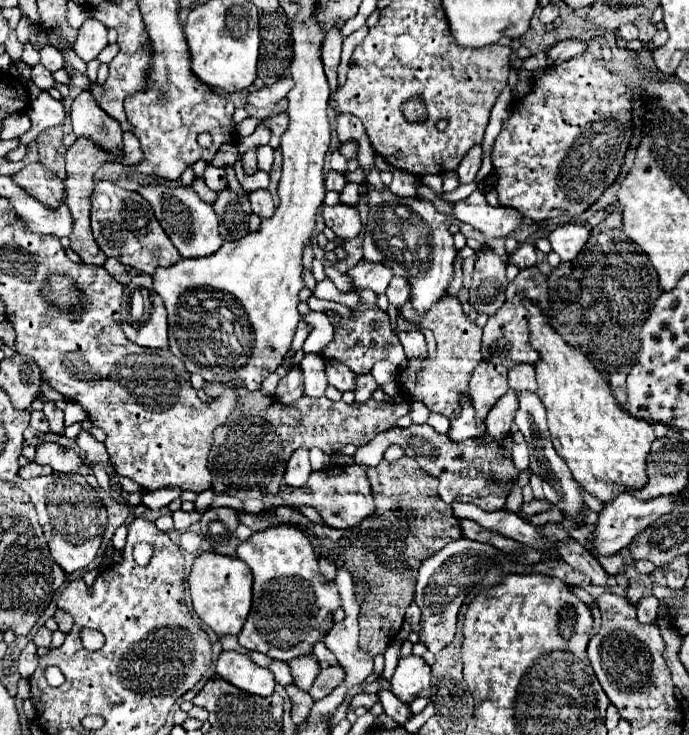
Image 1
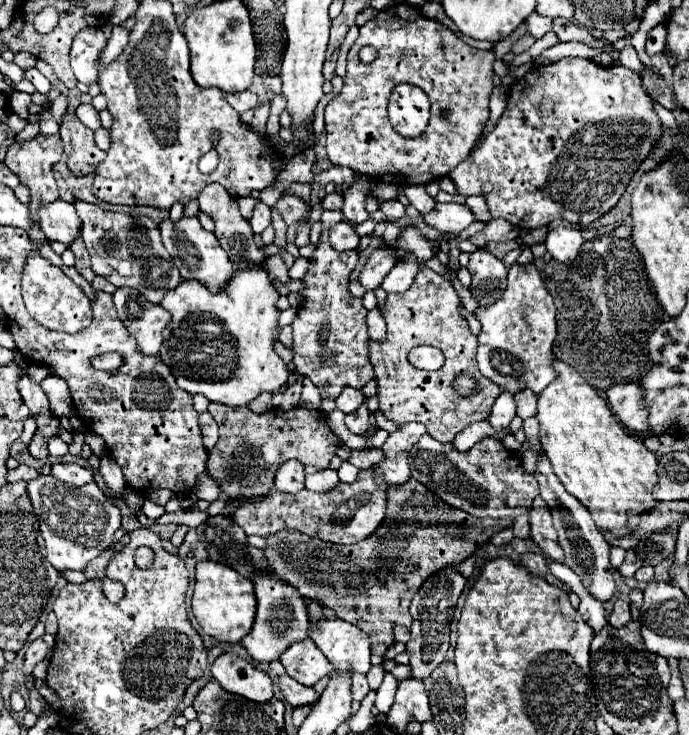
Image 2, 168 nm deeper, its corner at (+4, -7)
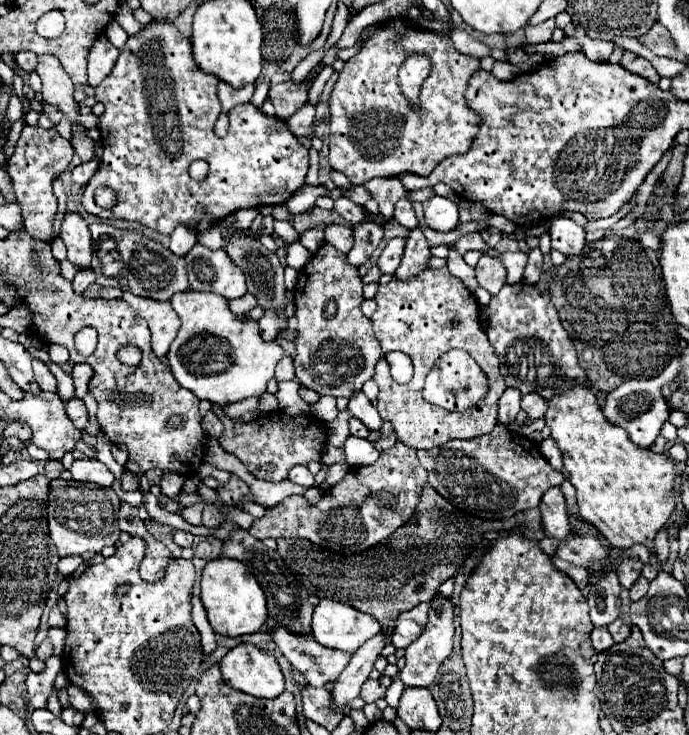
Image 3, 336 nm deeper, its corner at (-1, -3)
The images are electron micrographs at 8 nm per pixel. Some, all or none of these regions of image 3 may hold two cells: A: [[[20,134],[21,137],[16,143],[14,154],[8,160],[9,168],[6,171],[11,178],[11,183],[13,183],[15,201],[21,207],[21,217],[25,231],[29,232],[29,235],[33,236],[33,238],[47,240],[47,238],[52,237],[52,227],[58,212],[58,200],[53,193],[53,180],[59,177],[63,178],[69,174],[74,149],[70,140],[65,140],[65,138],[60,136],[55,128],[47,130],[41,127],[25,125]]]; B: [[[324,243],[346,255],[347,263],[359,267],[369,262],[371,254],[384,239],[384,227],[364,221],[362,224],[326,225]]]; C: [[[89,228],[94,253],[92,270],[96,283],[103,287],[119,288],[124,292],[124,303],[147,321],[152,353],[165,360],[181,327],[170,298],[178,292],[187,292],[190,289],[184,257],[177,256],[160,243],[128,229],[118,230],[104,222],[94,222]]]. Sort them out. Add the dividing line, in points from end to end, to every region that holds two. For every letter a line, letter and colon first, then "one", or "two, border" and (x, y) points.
A: one
B: two, border (352, 225), (353, 244), (346, 255)
C: two, border (124, 293), (130, 291), (144, 297), (169, 300)

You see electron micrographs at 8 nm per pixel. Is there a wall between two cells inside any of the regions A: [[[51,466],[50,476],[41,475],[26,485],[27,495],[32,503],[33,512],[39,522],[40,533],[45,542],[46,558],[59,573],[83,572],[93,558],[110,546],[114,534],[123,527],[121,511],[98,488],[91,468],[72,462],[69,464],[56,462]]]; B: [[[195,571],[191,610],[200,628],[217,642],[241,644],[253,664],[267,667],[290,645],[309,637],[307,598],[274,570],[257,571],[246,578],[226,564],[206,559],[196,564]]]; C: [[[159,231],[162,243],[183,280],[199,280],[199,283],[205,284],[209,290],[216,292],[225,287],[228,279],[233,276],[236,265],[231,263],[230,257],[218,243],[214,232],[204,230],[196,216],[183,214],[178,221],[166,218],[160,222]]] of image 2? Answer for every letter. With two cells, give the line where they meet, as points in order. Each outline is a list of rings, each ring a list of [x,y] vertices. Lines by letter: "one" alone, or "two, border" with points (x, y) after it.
A: two, border (51, 475), (69, 485), (78, 486), (93, 481)
B: two, border (251, 578), (256, 601), (255, 614), (251, 627), (239, 642)
C: one

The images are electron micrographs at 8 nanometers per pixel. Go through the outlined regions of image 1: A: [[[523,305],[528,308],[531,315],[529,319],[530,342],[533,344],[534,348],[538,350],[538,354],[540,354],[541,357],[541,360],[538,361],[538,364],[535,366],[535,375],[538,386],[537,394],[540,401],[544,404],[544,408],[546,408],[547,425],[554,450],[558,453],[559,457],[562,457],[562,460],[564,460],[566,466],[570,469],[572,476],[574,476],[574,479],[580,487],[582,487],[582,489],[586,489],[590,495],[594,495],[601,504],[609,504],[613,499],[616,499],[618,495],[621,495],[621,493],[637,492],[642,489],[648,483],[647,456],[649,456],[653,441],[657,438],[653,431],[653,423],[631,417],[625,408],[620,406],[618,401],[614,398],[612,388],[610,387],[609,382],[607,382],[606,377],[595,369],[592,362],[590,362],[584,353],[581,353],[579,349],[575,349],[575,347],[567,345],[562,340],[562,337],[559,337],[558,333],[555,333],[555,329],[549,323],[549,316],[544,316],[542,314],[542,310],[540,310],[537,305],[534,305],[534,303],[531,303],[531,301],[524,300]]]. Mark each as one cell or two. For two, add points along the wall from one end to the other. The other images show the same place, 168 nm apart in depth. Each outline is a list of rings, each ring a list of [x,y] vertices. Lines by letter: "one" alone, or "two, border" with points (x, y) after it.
A: one

